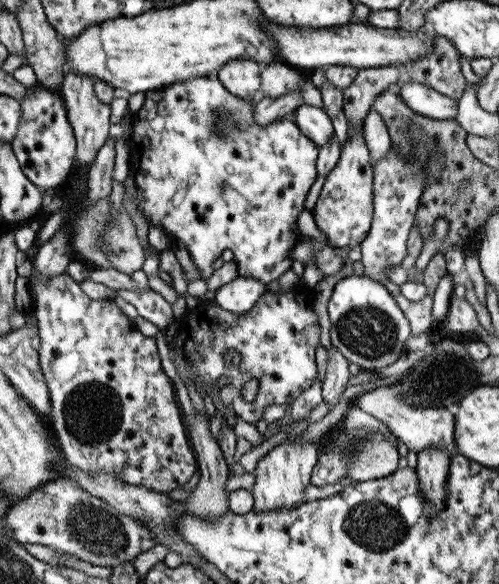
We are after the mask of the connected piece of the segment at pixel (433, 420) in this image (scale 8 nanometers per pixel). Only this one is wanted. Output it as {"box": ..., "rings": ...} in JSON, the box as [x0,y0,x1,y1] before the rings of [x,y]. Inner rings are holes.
{"box":[354,385,457,458],"rings":[[[397,385],[379,386],[377,389],[363,391],[354,398],[354,404],[363,412],[372,414],[382,421],[393,432],[397,439],[408,447],[409,452],[416,454],[427,447],[443,447],[451,453],[451,458],[457,454],[455,444],[455,417],[450,409],[445,407],[413,407],[407,405],[399,396],[401,387]]]}

